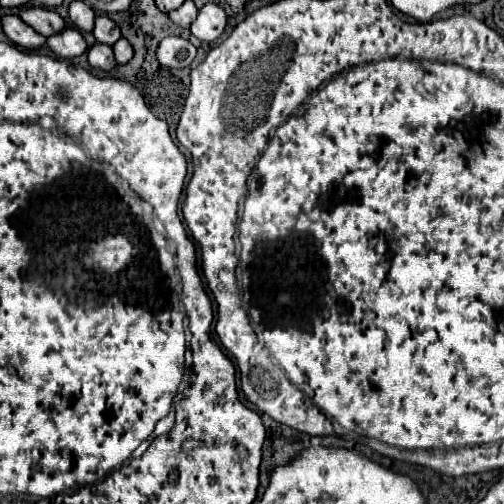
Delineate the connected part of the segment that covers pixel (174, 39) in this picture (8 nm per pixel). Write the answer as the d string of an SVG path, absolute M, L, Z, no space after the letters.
M166 36L158 46L158 62L166 68L186 68L196 56L196 46L180 36Z

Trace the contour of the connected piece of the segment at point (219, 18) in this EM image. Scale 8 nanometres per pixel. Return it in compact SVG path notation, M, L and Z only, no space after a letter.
M206 4L200 8L194 24L190 26L192 34L204 42L214 42L226 28L226 12L218 4Z

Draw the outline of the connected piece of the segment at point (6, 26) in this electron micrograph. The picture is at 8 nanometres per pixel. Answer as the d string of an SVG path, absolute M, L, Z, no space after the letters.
M16 14L2 16L2 30L10 38L10 42L26 50L36 50L46 42L44 36L40 36L36 30L30 30L30 26L26 26Z

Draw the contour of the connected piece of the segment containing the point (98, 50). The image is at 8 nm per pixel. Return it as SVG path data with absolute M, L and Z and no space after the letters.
M96 42L88 50L88 62L90 62L92 68L100 68L100 70L112 70L116 66L112 48L106 46L106 44L100 44L100 42Z

